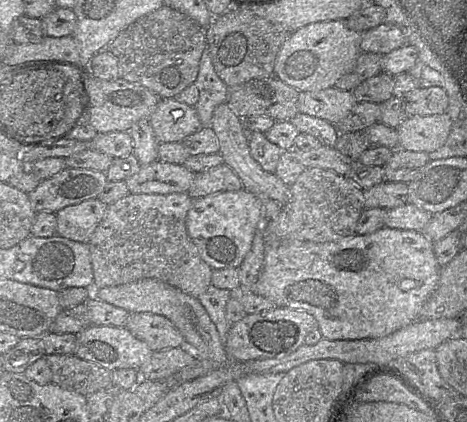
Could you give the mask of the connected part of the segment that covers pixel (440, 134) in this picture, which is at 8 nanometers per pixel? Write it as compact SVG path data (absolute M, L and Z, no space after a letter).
M447 113L408 116L397 128L398 148L427 154L439 149L451 131Z

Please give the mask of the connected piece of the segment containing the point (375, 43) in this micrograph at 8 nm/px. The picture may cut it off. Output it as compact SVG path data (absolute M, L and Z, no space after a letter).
M383 22L363 33L361 53L386 55L406 44L405 32L400 27Z

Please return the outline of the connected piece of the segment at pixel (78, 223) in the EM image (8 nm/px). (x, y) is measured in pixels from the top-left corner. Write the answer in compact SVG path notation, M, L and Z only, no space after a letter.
M93 198L57 211L56 235L76 242L88 243L107 209L108 205Z

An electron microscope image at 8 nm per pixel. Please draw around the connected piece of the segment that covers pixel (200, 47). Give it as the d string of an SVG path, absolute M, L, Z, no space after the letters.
M164 4L121 31L105 49L118 59L121 78L146 87L161 98L169 98L195 82L205 47L205 29Z

